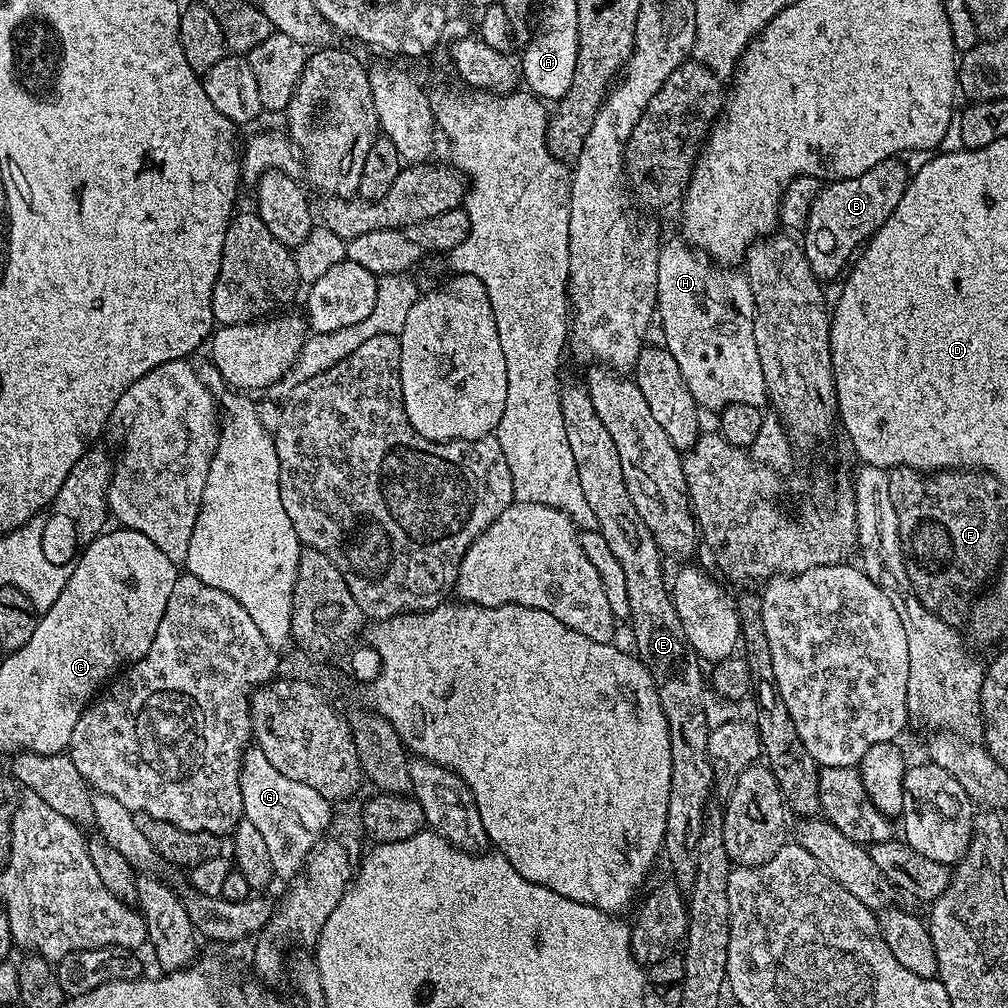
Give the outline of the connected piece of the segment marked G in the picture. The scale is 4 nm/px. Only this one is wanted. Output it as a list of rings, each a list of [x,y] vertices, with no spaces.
[[[255,746],[245,751],[244,761],[240,764],[240,789],[244,807],[243,819],[258,826],[258,831],[266,841],[270,862],[274,862],[276,876],[288,882],[301,875],[312,847],[328,831],[334,815],[333,805],[322,798],[318,790],[310,790],[310,786],[294,782],[291,778],[286,778],[286,774],[278,774],[278,770],[270,766],[266,754],[262,754],[262,750]]]

